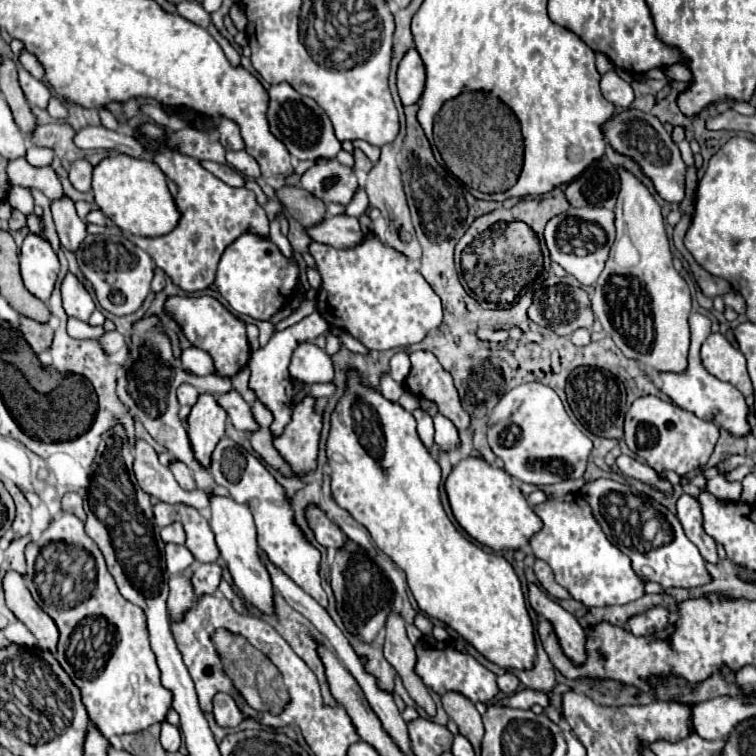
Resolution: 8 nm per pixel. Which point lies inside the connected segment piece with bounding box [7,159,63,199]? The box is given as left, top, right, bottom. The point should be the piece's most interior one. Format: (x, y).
(20, 173)

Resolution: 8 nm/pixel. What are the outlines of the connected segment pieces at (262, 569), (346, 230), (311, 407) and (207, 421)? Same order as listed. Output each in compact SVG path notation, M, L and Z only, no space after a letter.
M213 497L211 499L211 531L215 535L215 543L221 551L221 557L233 577L235 587L241 591L245 601L249 601L253 607L257 607L265 615L275 615L275 589L269 577L269 571L261 559L261 551L257 545L257 533L253 515L247 505L241 505L233 501L231 497Z
M347 215L325 217L323 221L307 227L305 233L317 243L331 245L337 249L353 247L365 237L365 231L361 229L359 221L355 217L347 217Z
M311 395L295 403L291 421L285 425L281 435L273 437L273 447L297 477L303 477L317 469L323 413L315 409L315 403L317 399Z
M207 393L199 395L187 417L187 433L195 461L205 469L209 469L211 453L225 433L225 417L227 413L217 405L215 397Z

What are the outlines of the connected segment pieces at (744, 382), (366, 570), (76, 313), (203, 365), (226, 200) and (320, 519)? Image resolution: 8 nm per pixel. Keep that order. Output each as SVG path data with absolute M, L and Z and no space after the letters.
M711 333L705 339L701 361L709 373L723 373L723 381L735 383L743 395L753 393L753 385L745 369L745 357L725 339L723 333Z
M347 539L341 549L335 551L331 561L331 587L339 605L339 615L351 633L363 637L363 641L373 641L379 629L385 625L391 613L391 581L383 569L367 555L367 551L355 541Z
M69 271L61 283L61 295L63 295L63 309L69 317L87 321L89 315L95 309L93 297L85 289L85 285Z
M189 347L181 351L181 363L183 369L193 375L211 375L213 373L213 361L209 361L209 353L197 347Z
M157 151L153 163L173 181L179 189L175 197L181 219L173 231L161 237L131 237L141 249L145 249L155 265L165 271L175 285L183 291L201 291L215 281L215 271L223 251L243 233L253 233L261 239L269 239L269 219L263 207L255 201L255 193L245 187L229 187L209 173L197 159L181 155L179 151Z
M313 507L313 509L307 511L307 517L309 517L311 527L315 529L315 537L317 537L317 541L319 541L321 545L325 545L325 547L341 547L341 545L343 545L345 537L343 537L341 531L327 519L327 515L325 515L323 511L319 511L319 509Z

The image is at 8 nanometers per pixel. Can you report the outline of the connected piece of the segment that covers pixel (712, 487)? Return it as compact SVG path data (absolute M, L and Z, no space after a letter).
M707 467L703 469L703 477L707 479L705 489L715 495L721 501L737 501L741 495L741 483L729 483L725 477L719 473L717 467Z

